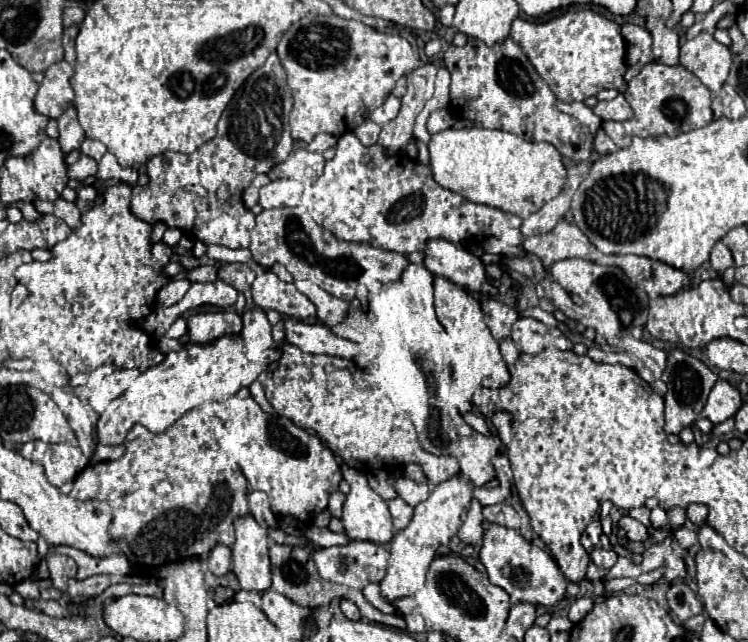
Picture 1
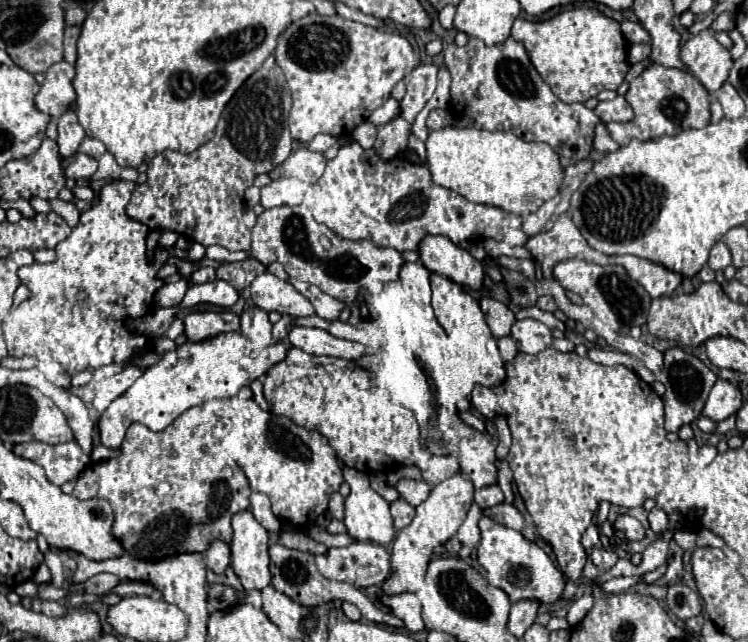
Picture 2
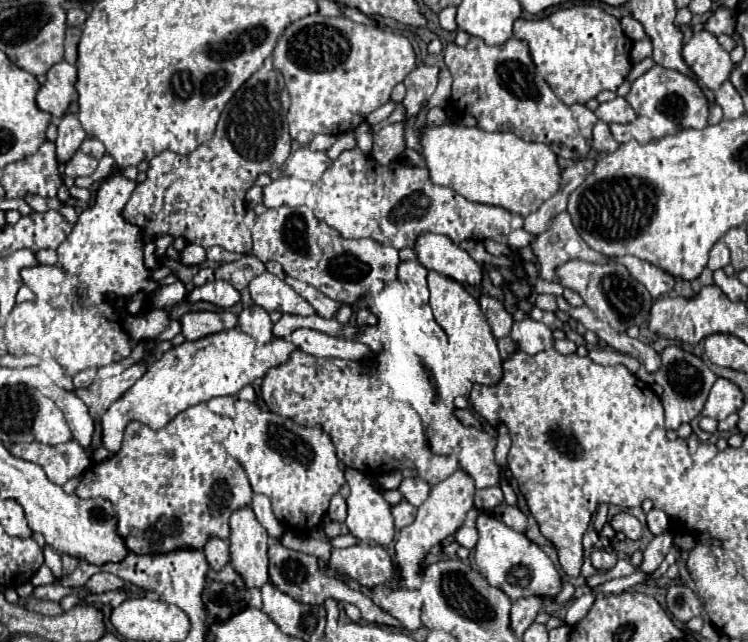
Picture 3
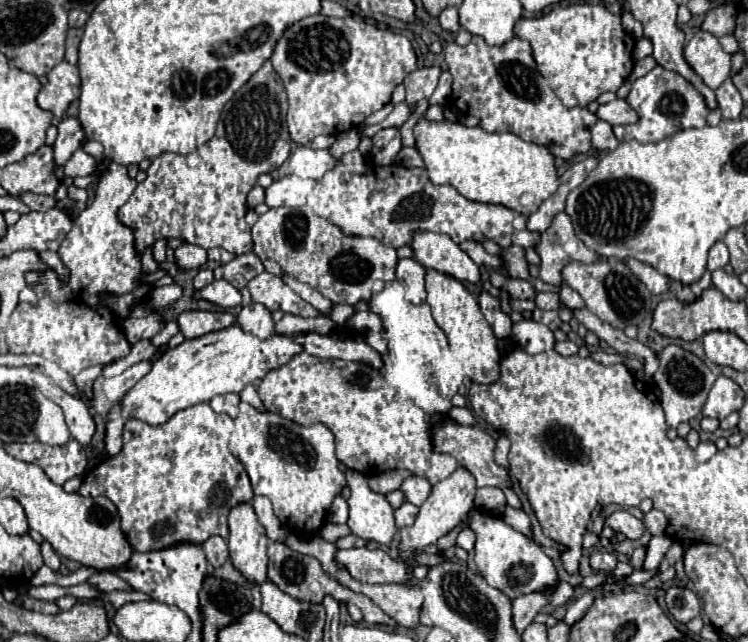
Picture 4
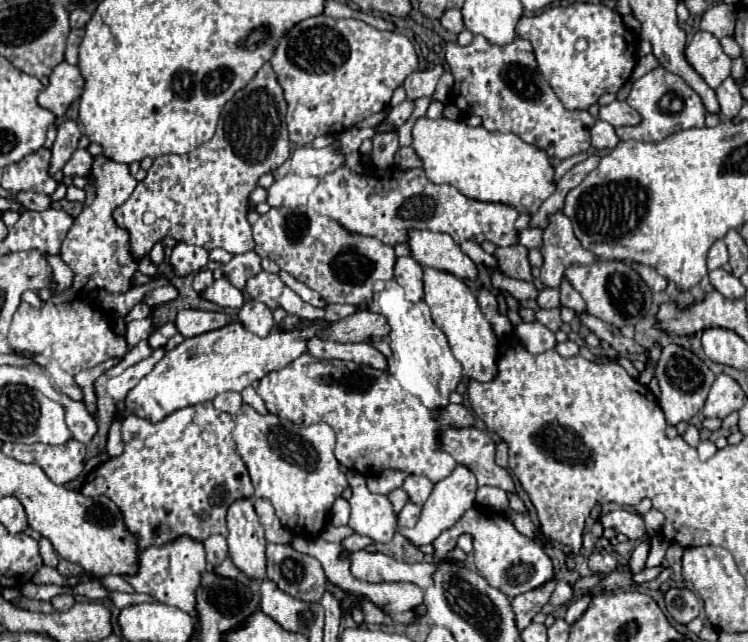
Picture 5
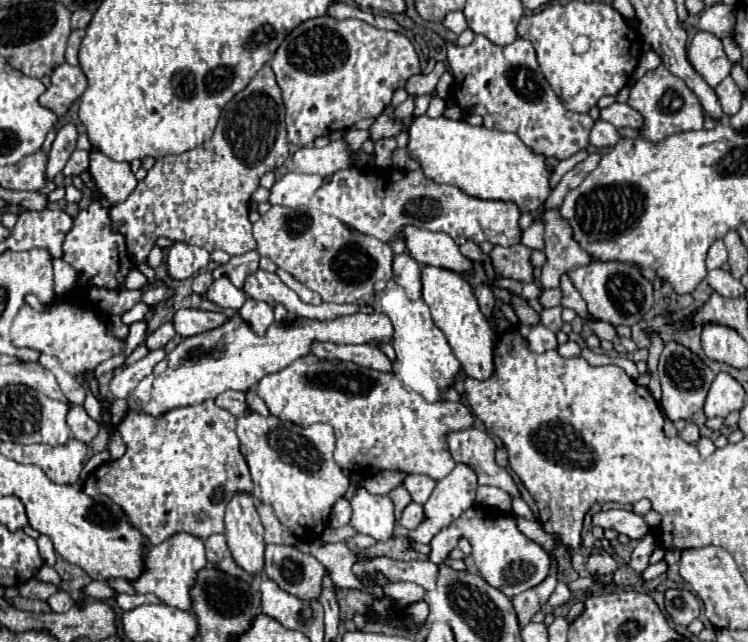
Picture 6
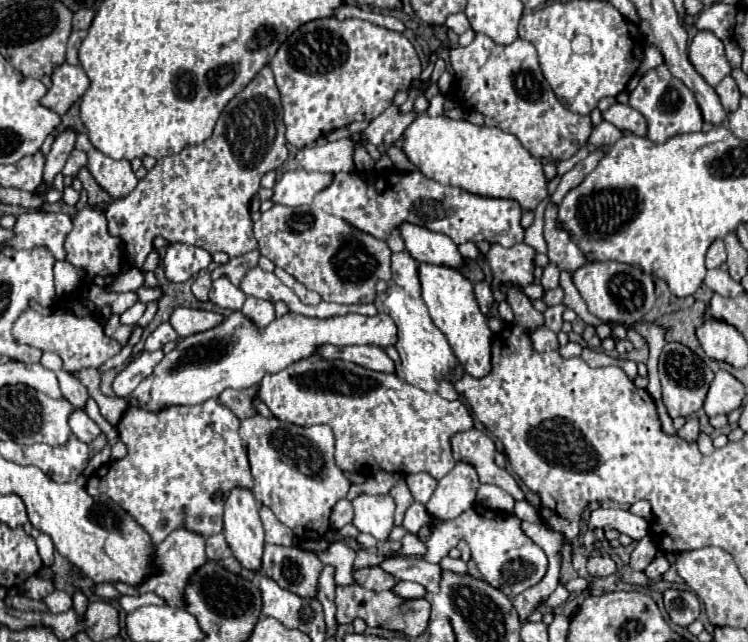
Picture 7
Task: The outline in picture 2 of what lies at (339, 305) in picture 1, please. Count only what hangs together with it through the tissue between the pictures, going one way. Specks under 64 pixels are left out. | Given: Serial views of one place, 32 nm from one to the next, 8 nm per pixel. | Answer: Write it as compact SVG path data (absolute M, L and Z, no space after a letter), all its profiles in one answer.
M288 278L288 282L290 282L306 300L312 302L312 306L314 306L314 310L316 310L316 314L318 314L320 318L338 320L342 308L346 306L344 302L330 298L330 296L324 294L320 288L312 286L312 284L308 284L308 282L300 282L300 280L294 280L294 278Z

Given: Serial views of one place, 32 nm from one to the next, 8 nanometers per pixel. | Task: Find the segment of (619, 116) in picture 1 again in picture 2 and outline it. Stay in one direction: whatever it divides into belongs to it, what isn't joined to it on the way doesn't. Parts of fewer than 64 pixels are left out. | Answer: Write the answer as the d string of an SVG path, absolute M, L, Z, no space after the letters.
M616 96L610 102L600 102L594 110L594 114L602 122L630 122L634 118L634 112L624 96Z

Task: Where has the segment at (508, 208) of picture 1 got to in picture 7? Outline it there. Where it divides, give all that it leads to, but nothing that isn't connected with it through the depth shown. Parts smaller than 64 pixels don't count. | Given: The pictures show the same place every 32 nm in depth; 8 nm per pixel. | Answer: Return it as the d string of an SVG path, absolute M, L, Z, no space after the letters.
M420 114L402 134L402 152L428 178L490 198L514 198L522 210L536 210L548 196L540 158L534 158L516 136L500 128L476 126L468 120Z

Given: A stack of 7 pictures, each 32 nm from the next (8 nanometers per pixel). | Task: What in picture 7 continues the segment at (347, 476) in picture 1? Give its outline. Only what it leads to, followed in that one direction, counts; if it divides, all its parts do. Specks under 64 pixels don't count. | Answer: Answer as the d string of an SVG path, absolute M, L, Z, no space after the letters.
M390 494L384 496L358 496L354 502L354 520L352 524L360 532L372 534L376 540L386 540L394 528L394 510L396 504Z

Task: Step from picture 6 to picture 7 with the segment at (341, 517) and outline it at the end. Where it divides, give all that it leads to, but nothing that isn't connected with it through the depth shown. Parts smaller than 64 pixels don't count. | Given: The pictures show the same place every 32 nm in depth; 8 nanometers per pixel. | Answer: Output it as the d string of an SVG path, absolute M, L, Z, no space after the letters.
M340 500L340 502L334 506L332 516L330 516L332 528L338 530L338 528L350 524L350 522L352 522L352 516L354 516L354 512L352 512L352 504L350 504L350 500Z

